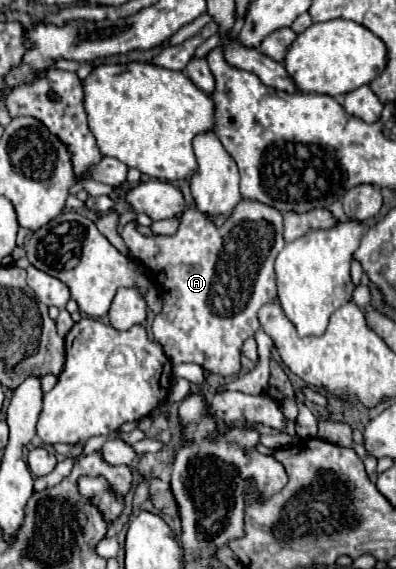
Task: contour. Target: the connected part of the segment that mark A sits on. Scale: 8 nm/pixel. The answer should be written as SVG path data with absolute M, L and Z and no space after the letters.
M242 200L224 226L216 228L204 214L188 208L180 218L180 228L174 236L146 238L138 232L136 220L122 228L122 240L130 248L130 254L142 260L150 270L158 270L162 284L164 308L154 318L152 334L162 344L172 364L196 362L204 370L220 376L232 376L240 370L240 348L246 338L254 336L260 328L258 310L264 304L276 300L274 282L274 260L284 248L284 218L272 206Z

